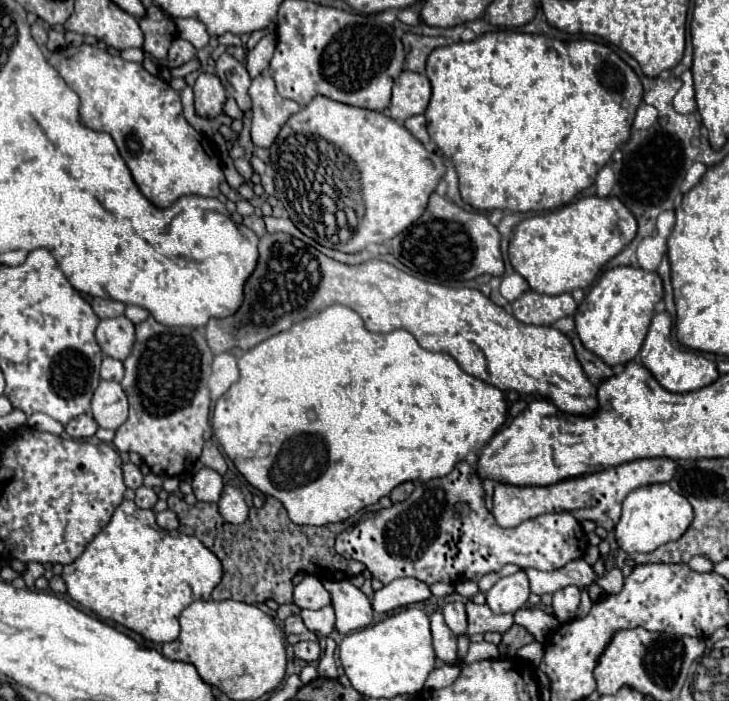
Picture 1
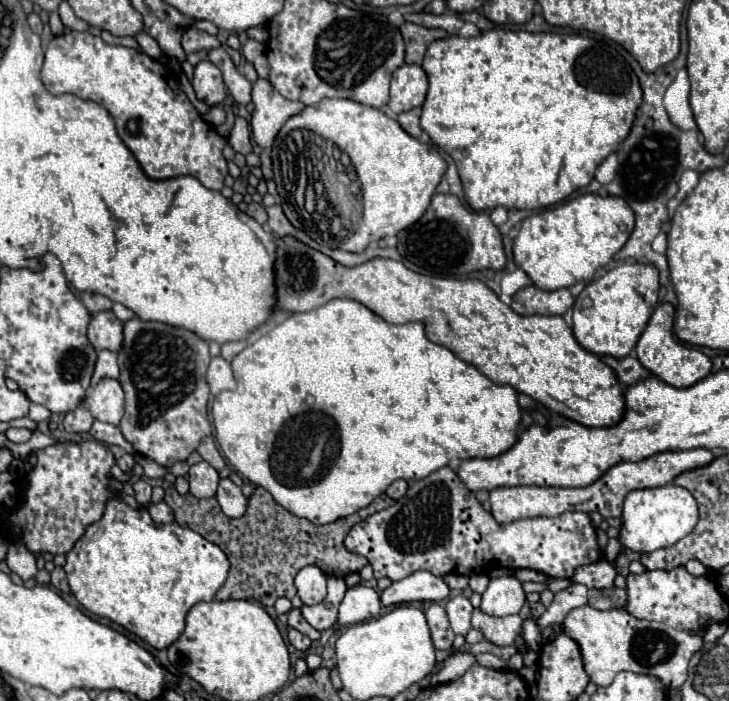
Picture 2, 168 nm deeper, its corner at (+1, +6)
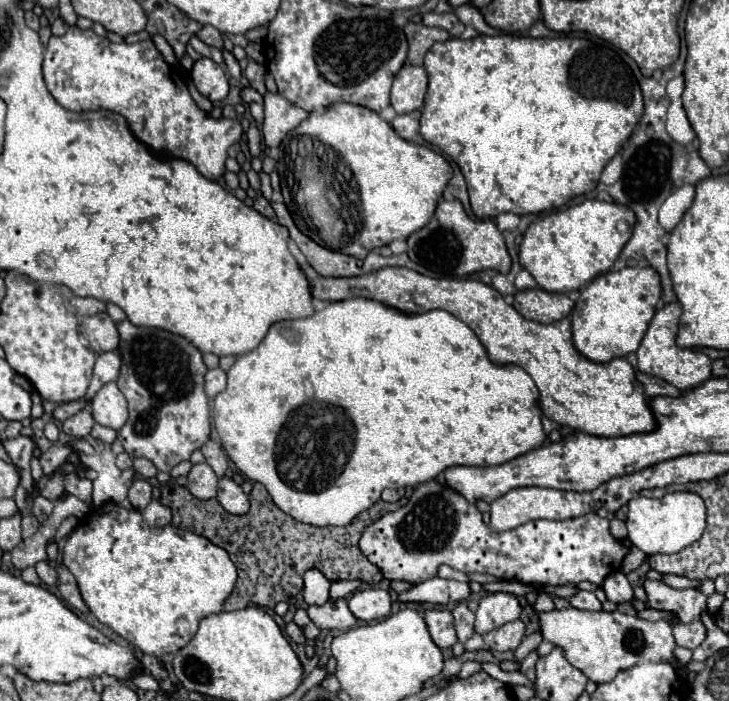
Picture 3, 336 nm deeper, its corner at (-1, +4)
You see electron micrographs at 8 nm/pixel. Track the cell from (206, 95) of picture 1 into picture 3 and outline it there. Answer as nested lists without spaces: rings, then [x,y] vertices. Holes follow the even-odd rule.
[[[201,57],[199,61],[195,61],[195,65],[191,69],[191,77],[193,77],[193,83],[199,89],[199,93],[209,97],[213,103],[223,101],[227,97],[229,81],[227,81],[225,69],[221,65],[217,65],[215,61]]]

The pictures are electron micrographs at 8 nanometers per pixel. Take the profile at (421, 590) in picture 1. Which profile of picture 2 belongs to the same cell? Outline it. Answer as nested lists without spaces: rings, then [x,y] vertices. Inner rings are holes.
[[[415,571],[409,577],[391,583],[381,591],[383,605],[411,603],[411,601],[443,601],[449,597],[449,587],[441,577],[431,575],[429,571]]]

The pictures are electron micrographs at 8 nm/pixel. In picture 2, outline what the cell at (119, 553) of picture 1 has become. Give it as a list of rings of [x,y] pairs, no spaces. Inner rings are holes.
[[[113,497],[105,507],[105,515],[87,527],[79,543],[75,543],[67,553],[63,569],[67,573],[71,593],[89,613],[123,625],[155,649],[165,649],[183,633],[187,611],[195,603],[211,601],[215,597],[217,589],[227,579],[229,561],[215,543],[203,539],[199,533],[179,527],[177,523],[157,525],[147,511],[131,509],[119,497]]]

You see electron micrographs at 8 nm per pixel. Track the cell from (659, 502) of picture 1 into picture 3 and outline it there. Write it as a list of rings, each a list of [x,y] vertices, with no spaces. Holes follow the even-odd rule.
[[[669,493],[661,499],[647,499],[647,497],[633,497],[629,501],[629,515],[627,515],[627,529],[629,541],[647,555],[655,553],[677,553],[683,547],[695,543],[707,523],[707,509],[703,499],[697,493]]]

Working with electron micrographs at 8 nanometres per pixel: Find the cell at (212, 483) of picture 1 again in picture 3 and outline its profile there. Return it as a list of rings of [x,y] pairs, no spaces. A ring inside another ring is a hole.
[[[197,463],[187,475],[189,483],[187,489],[197,497],[197,499],[213,499],[217,495],[217,475],[207,463]]]

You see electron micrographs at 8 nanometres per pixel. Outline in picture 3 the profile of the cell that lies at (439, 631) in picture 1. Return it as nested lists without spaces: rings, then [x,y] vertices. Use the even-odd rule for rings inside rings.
[[[433,609],[425,611],[425,623],[431,633],[431,639],[437,647],[447,649],[457,643],[455,627],[453,627],[453,615],[449,609]]]

